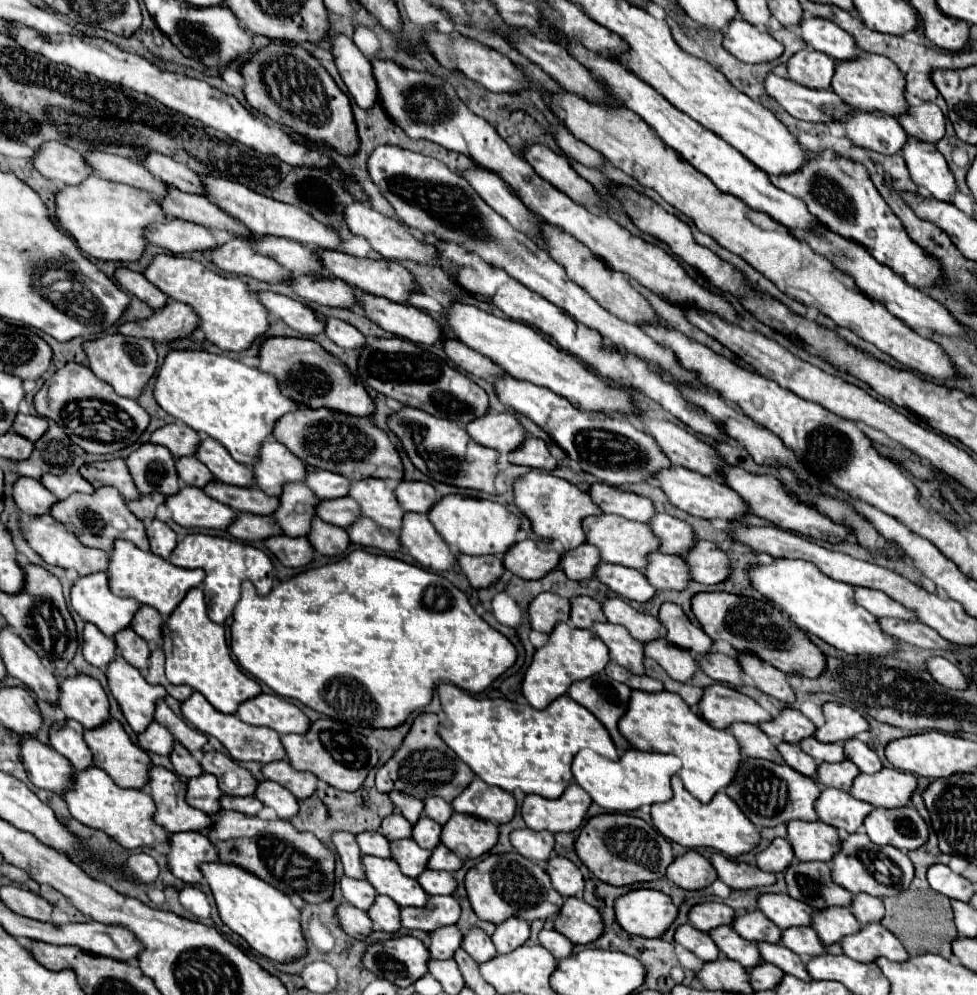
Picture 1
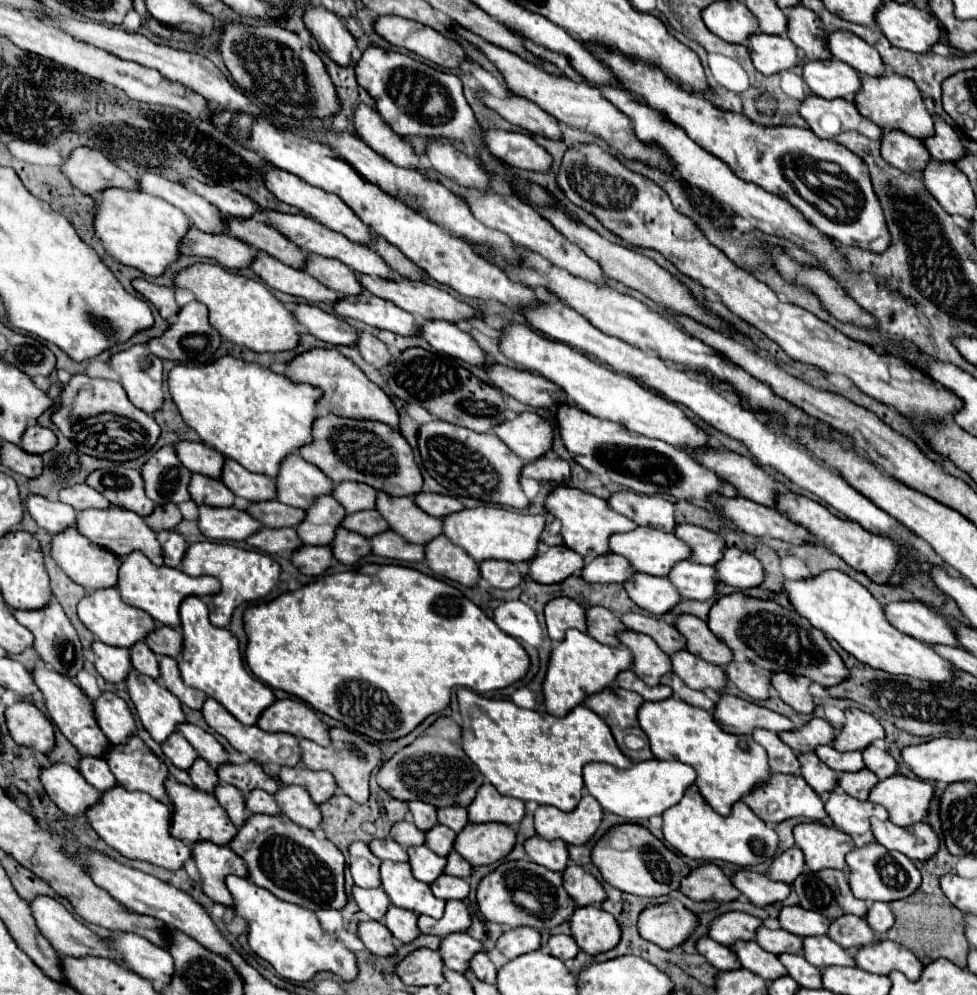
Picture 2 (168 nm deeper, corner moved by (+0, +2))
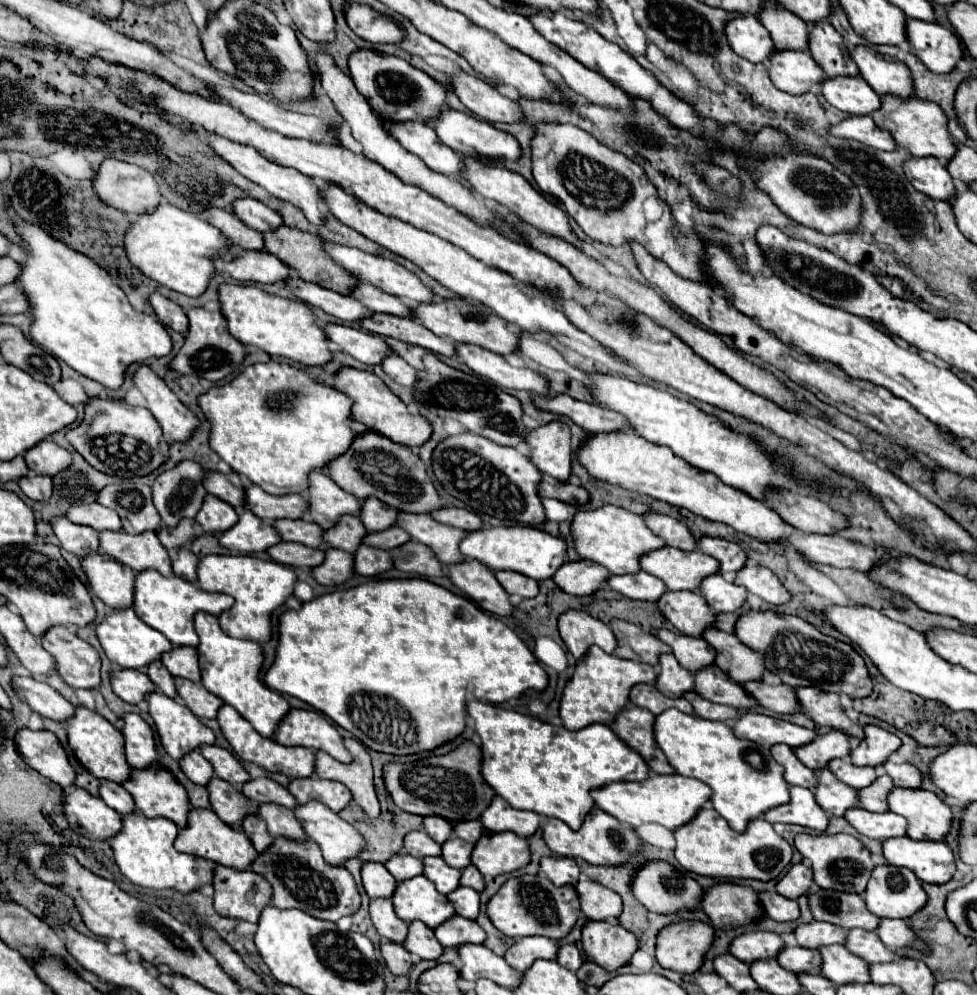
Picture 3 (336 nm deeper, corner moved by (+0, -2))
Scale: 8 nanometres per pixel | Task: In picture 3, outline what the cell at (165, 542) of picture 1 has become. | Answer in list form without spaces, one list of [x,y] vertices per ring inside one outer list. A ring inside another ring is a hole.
[[[183,547],[183,549],[179,549],[179,557],[173,563],[173,573],[177,577],[185,577],[185,581],[195,583],[197,581],[197,563],[199,563],[199,559],[187,547]]]

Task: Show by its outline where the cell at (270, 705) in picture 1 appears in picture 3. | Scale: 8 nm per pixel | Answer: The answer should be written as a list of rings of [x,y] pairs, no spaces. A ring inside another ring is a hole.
[[[291,709],[281,721],[277,743],[287,747],[309,747],[315,751],[325,751],[341,763],[351,763],[353,757],[343,745],[339,731],[327,721],[325,715],[307,709]]]

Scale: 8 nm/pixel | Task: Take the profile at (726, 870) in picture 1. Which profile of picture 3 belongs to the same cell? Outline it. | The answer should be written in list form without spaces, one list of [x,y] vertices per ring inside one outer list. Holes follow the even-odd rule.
[[[759,893],[759,899],[763,903],[763,909],[767,917],[773,921],[797,921],[799,919],[799,905],[797,901],[785,901],[779,893]]]

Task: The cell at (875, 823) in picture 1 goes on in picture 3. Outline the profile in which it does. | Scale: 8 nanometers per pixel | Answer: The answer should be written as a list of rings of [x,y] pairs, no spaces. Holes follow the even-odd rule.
[[[895,837],[883,841],[889,865],[911,869],[923,883],[943,885],[955,875],[955,855],[943,841],[913,841]]]

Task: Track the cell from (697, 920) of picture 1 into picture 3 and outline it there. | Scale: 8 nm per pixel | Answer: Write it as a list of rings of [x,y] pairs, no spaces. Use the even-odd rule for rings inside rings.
[[[751,931],[751,933],[737,937],[731,943],[729,953],[735,955],[739,961],[751,965],[759,959],[775,959],[783,947],[785,947],[785,943],[777,933]]]

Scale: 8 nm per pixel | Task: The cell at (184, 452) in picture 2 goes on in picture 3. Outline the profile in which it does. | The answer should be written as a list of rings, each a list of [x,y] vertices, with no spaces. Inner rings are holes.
[[[207,471],[205,475],[205,487],[211,495],[219,497],[221,501],[229,503],[231,507],[245,507],[245,485],[241,483],[237,473],[213,473]]]

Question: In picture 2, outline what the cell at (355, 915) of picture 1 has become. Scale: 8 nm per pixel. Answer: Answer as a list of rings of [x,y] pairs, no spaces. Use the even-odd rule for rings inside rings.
[[[373,919],[359,921],[357,935],[363,941],[365,949],[371,951],[373,955],[393,955],[395,953],[395,945],[393,945],[393,937],[389,929],[379,921],[373,921]]]

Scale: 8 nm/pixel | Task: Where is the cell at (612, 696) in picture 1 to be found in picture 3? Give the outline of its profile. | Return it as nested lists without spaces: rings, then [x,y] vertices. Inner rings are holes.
[[[631,705],[629,709],[621,711],[615,723],[611,725],[613,731],[621,741],[625,741],[631,749],[635,749],[651,767],[653,773],[659,775],[673,775],[675,769],[669,765],[665,759],[663,751],[659,749],[653,727],[655,727],[655,717],[647,709],[637,709]]]

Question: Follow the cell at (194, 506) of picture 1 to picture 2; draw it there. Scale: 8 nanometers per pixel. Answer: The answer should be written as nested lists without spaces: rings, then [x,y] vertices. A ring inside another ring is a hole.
[[[199,505],[199,531],[209,539],[225,541],[243,541],[249,533],[255,533],[261,523],[255,521],[249,513],[239,511],[237,507],[211,507]]]

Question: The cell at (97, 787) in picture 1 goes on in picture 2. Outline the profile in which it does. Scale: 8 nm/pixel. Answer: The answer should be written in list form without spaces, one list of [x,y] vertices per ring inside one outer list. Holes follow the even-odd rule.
[[[113,785],[113,789],[103,791],[101,799],[85,811],[85,817],[107,845],[129,859],[143,859],[175,871],[191,857],[191,847],[169,833],[171,809],[141,791],[131,793],[121,785]]]

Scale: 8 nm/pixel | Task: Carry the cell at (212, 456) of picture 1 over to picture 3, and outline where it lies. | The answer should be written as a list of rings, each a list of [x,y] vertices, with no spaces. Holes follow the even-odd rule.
[[[251,485],[251,487],[247,487],[247,509],[253,511],[263,521],[303,519],[309,509],[309,503],[301,495],[273,497],[273,495],[265,493],[261,487]]]

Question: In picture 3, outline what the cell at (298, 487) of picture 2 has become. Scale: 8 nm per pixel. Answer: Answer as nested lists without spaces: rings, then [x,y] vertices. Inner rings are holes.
[[[313,473],[313,477],[309,477],[307,501],[309,519],[323,529],[335,527],[343,515],[357,515],[361,509],[361,501],[337,487],[327,473]]]

